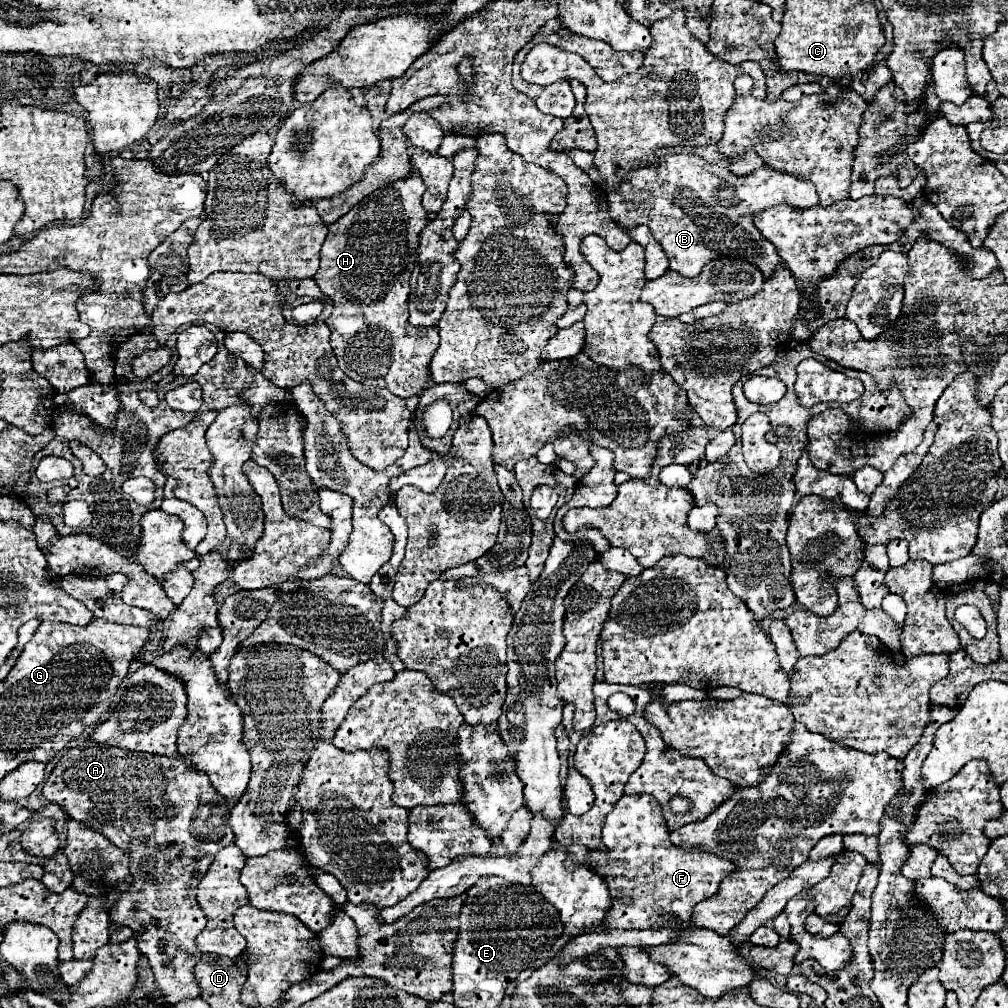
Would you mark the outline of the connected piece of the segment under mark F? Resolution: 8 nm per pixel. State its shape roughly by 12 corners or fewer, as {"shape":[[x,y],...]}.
{"shape":[[623,794],[589,850],[605,928],[689,924],[735,868],[673,846],[661,806]]}

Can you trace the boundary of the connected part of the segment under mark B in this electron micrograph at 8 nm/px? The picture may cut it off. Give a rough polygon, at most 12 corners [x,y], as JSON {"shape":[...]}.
{"shape":[[665,154],[607,194],[687,278],[723,256],[769,278],[753,212],[819,204],[809,180]]}

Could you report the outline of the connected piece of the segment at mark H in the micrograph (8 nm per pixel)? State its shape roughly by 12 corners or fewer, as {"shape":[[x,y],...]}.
{"shape":[[425,184],[329,226],[313,276],[339,368],[419,396],[438,327],[409,324]]}

